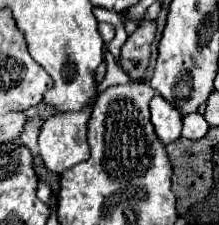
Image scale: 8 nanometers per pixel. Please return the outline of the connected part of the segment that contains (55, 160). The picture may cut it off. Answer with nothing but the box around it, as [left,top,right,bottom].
[39,107,91,173]

